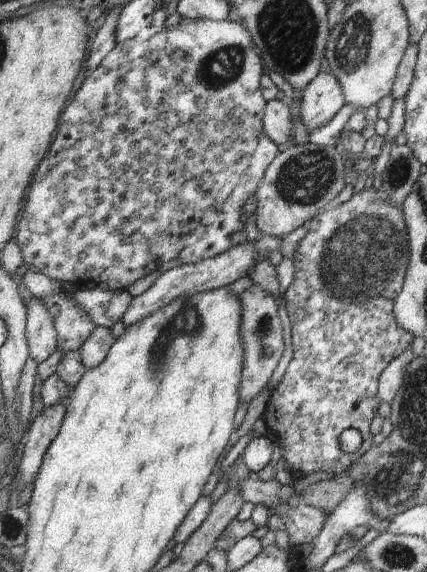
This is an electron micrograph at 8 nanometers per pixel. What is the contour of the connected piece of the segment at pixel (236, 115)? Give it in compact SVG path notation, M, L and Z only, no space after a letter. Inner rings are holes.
M192 20L190 32L180 29L142 29L137 37L117 43L116 47L104 57L100 66L88 71L84 83L74 99L60 115L57 131L46 153L35 170L32 182L27 189L22 219L17 221L17 242L24 263L34 265L38 273L54 281L73 283L84 290L106 288L122 291L135 281L157 271L163 262L177 257L186 247L194 245L207 231L207 225L214 222L216 213L222 209L224 201L238 187L263 133L264 100L260 77L267 70L262 62L257 46L252 41L248 27L236 21Z

